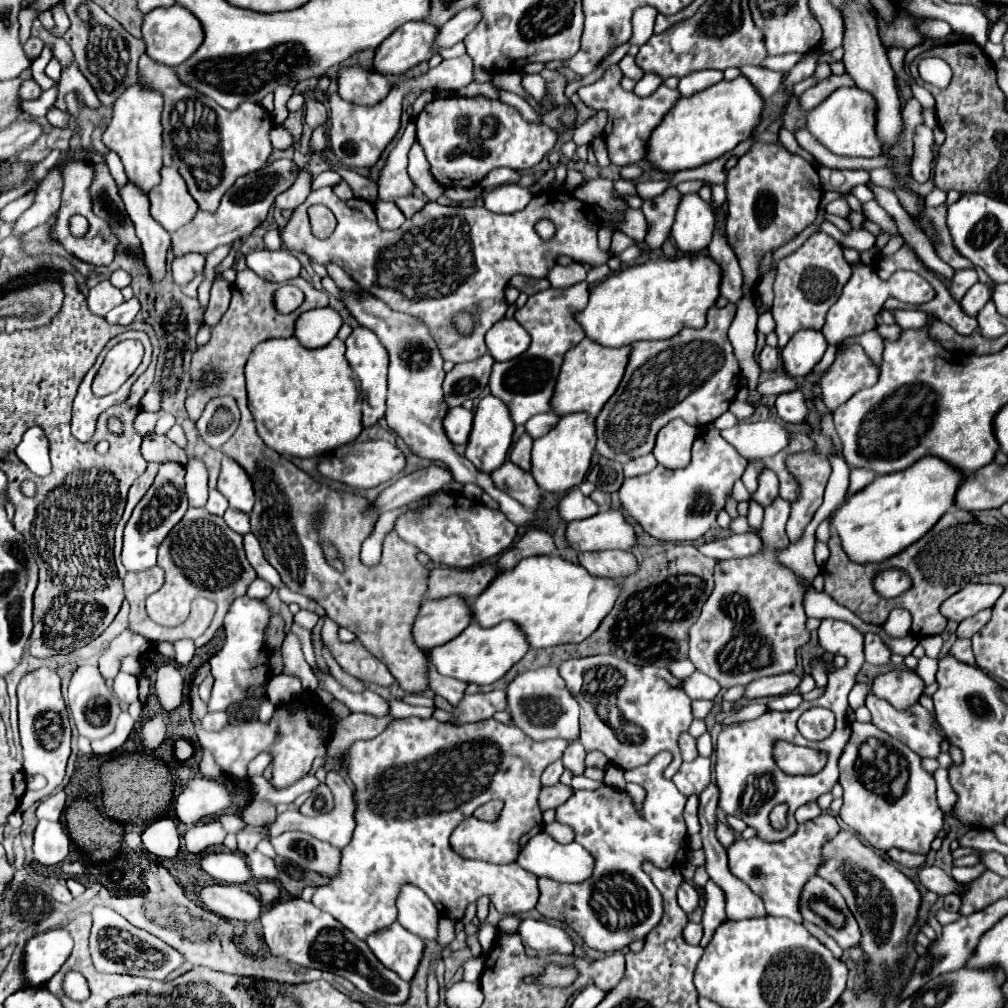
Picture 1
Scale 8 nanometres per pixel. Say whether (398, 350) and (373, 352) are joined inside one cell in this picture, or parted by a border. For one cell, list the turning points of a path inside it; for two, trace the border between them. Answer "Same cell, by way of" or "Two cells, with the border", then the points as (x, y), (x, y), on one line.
Two cells, with the border (360, 326), (371, 329), (378, 336), (380, 343), (386, 348), (386, 351), (389, 355), (389, 369), (387, 374), (387, 411), (385, 412), (385, 418)

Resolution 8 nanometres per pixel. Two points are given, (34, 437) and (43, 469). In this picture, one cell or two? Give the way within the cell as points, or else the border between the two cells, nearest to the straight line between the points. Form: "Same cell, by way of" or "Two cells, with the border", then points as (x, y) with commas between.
Same cell, by way of (33, 453)

